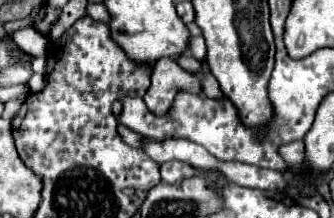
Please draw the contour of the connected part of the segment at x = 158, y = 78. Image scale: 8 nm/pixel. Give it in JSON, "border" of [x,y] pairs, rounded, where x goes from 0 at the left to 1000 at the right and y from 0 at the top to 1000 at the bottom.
{"border":[[[509,266],[467,275],[455,312],[455,394],[431,440],[437,486],[461,523],[485,532],[515,486],[521,440],[539,413],[593,422],[605,404],[599,404],[599,376],[569,330],[557,330],[527,294],[527,275],[509,275]]]}

